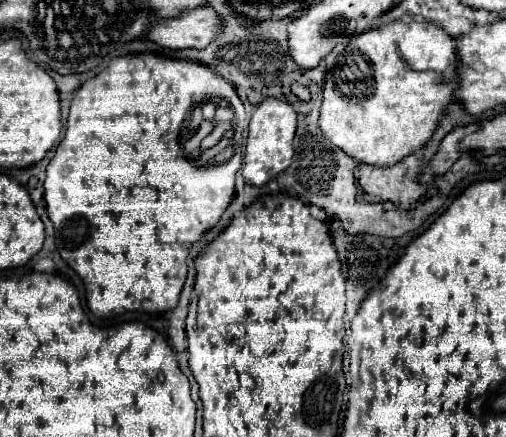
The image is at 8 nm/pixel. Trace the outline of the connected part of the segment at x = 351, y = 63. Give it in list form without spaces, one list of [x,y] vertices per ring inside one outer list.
[[[411,18],[409,22],[395,20],[381,28],[353,36],[347,48],[337,56],[335,66],[329,68],[325,76],[319,126],[325,138],[339,146],[347,156],[377,168],[389,168],[429,142],[441,116],[445,114],[447,104],[453,100],[457,86],[457,40],[433,22],[419,18]]]

